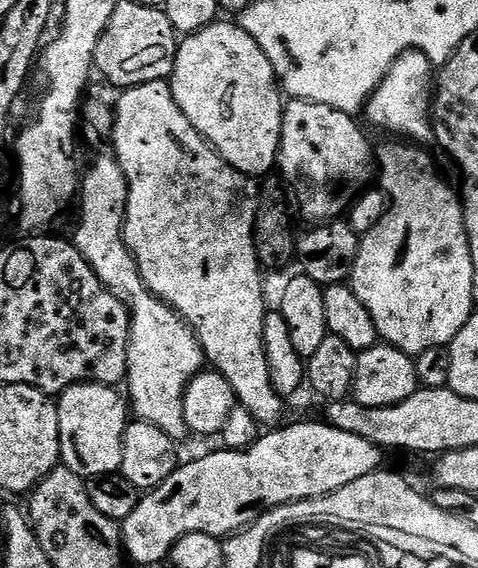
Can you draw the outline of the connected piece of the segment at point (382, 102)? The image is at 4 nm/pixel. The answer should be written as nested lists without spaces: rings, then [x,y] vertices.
[[[406,51],[400,55],[378,85],[366,104],[366,116],[376,127],[393,131],[393,136],[403,137],[416,145],[431,144],[434,124],[430,118],[434,102],[434,65],[421,51]]]

